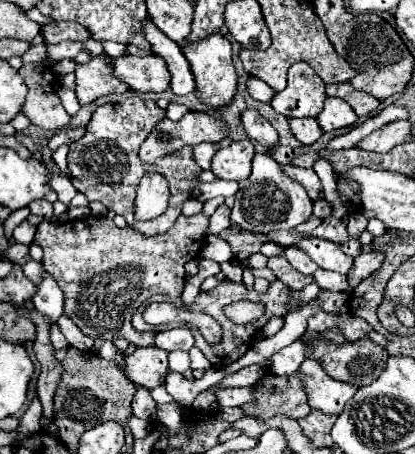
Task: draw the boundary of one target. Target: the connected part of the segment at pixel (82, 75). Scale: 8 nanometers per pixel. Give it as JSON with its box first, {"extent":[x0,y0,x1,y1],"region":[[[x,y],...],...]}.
{"extent":[77,53,131,105],"region":[[[107,53],[93,57],[89,63],[77,65],[77,99],[81,105],[93,103],[95,99],[111,93],[125,93],[131,87],[123,85],[113,73],[111,73],[111,57]]]}

